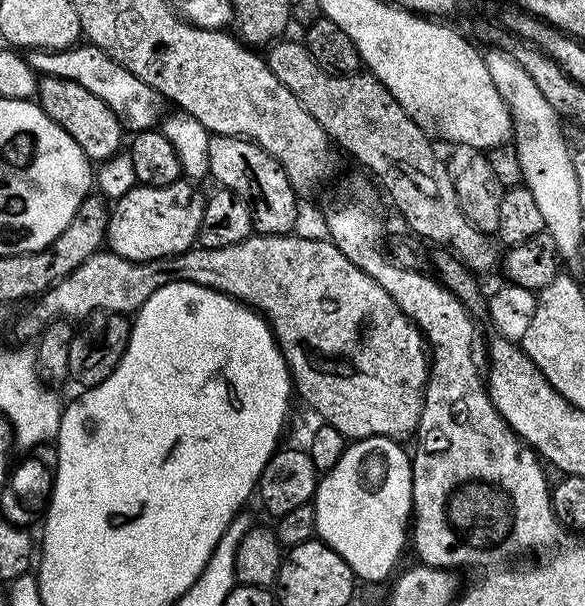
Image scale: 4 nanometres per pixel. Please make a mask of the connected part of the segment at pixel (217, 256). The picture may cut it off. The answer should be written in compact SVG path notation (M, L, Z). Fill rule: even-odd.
M257 232L250 237L240 240L240 244L228 244L224 248L204 248L195 245L189 250L185 250L183 254L173 254L167 258L157 258L156 260L148 260L147 262L133 262L132 260L124 260L124 256L116 256L109 252L99 252L88 256L88 260L84 260L84 264L80 264L80 268L76 268L67 278L61 278L59 282L51 286L45 294L41 295L33 303L34 314L26 314L22 318L22 326L26 330L41 331L43 325L47 322L56 322L59 320L75 320L74 318L82 318L85 314L90 314L93 310L106 310L110 314L121 314L123 316L133 315L141 310L142 306L148 300L148 296L152 296L152 292L156 292L165 286L175 284L185 284L188 286L207 286L209 290L215 290L221 294L227 294L230 298L236 298L239 302L245 304L251 311L257 312L261 317L270 323L270 330L274 333L275 340L282 350L282 355L286 361L286 366L290 369L290 377L292 379L293 389L307 402L309 409L317 414L319 419L325 425L336 428L336 432L343 434L347 440L357 440L359 438L393 438L395 440L405 439L405 434L413 435L418 428L418 421L422 415L422 402L426 399L426 382L430 378L430 355L423 334L419 332L418 325L404 314L400 308L400 304L396 304L396 300L392 300L392 296L388 296L388 292L384 292L384 288L380 288L380 284L376 284L376 280L372 280L372 276L368 276L360 268L356 268L356 264L352 264L352 260L348 260L348 256L344 256L344 252L340 252L340 248L335 246L333 242L322 238L297 238L297 233L288 234L259 234Z

